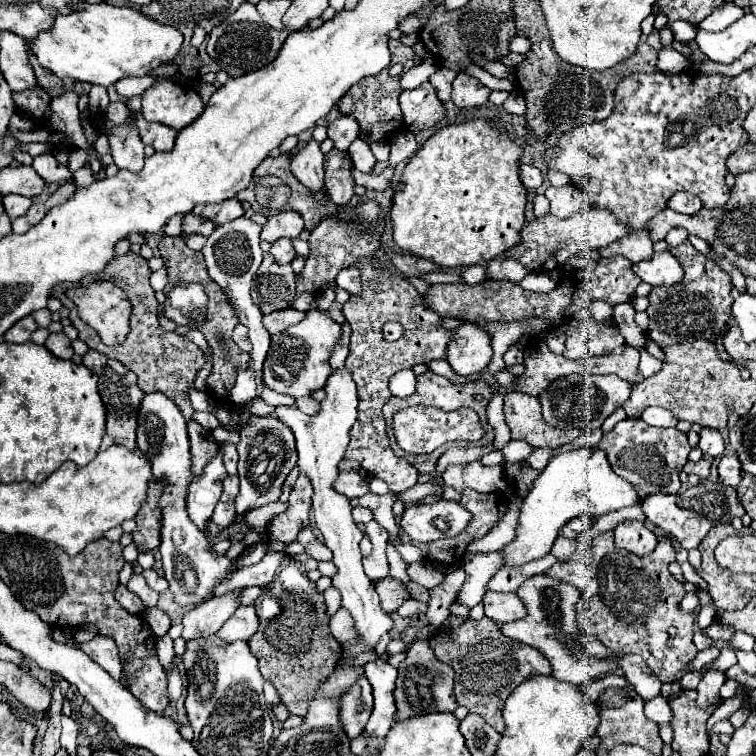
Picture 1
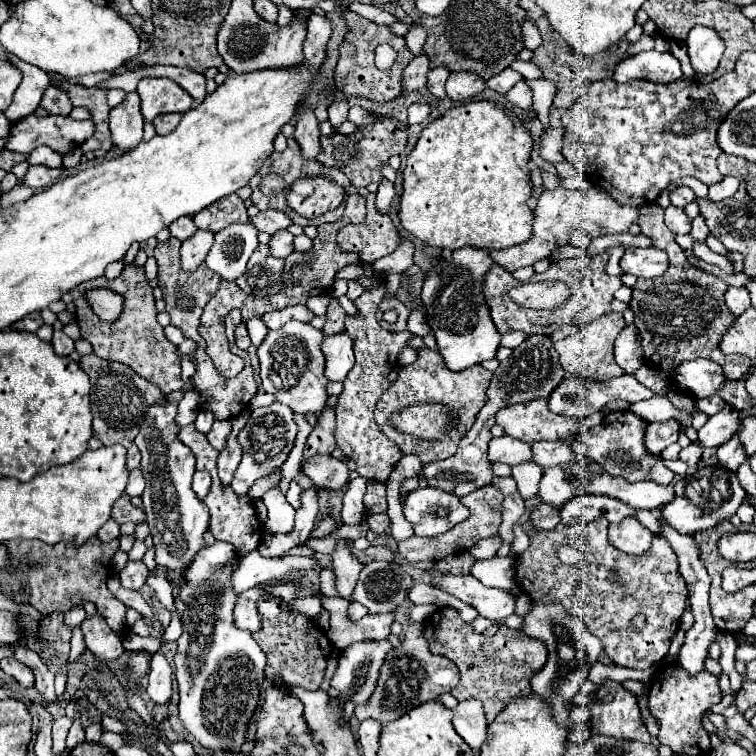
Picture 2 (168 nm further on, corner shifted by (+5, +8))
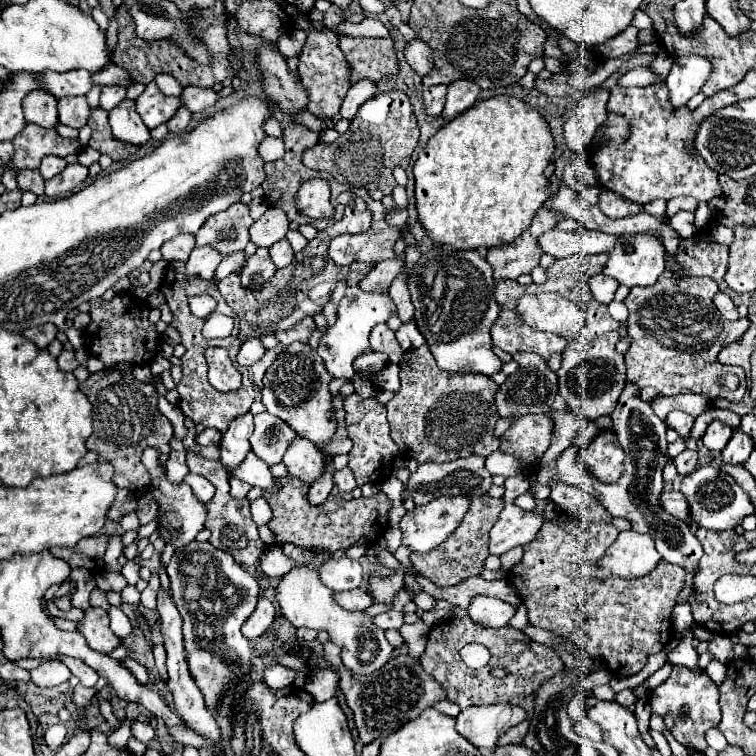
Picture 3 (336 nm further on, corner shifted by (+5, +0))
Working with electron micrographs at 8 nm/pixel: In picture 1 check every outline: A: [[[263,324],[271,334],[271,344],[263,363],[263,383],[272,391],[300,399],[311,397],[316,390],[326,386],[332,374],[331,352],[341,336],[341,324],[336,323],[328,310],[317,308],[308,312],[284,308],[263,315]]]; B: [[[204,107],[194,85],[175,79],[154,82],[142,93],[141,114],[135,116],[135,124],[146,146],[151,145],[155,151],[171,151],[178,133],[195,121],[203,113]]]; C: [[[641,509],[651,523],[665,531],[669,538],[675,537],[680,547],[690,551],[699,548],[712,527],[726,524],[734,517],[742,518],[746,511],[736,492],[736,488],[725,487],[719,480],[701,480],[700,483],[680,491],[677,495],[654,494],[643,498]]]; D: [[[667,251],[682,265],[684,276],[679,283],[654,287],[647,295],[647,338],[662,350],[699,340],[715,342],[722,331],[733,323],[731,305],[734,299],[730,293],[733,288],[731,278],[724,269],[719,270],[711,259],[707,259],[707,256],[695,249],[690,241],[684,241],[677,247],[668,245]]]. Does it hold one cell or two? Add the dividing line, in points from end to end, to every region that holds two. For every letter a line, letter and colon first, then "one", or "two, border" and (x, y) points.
A: two, border (306, 312), (299, 322), (271, 335)
B: two, border (141, 113), (149, 121), (161, 122), (179, 131)
C: one
D: one

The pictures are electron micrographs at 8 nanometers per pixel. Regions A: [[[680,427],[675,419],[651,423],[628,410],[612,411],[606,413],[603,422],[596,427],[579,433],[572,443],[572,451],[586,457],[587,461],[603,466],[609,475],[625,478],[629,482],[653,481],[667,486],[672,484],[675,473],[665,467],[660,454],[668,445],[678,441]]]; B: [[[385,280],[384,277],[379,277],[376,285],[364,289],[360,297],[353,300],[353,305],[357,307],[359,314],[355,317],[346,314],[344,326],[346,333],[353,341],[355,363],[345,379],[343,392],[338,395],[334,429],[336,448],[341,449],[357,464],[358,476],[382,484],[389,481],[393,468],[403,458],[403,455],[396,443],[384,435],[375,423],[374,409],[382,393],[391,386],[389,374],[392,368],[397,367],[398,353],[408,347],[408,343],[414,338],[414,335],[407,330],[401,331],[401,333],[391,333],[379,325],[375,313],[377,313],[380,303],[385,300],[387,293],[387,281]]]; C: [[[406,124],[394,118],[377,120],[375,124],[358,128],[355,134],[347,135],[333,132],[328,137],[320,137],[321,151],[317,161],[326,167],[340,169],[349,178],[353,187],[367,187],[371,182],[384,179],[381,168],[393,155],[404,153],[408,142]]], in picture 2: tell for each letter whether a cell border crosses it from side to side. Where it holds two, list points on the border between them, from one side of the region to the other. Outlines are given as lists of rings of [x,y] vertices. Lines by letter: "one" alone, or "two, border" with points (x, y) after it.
A: two, border (647, 422), (644, 432), (644, 446), (650, 453), (659, 455)
B: one
C: one

